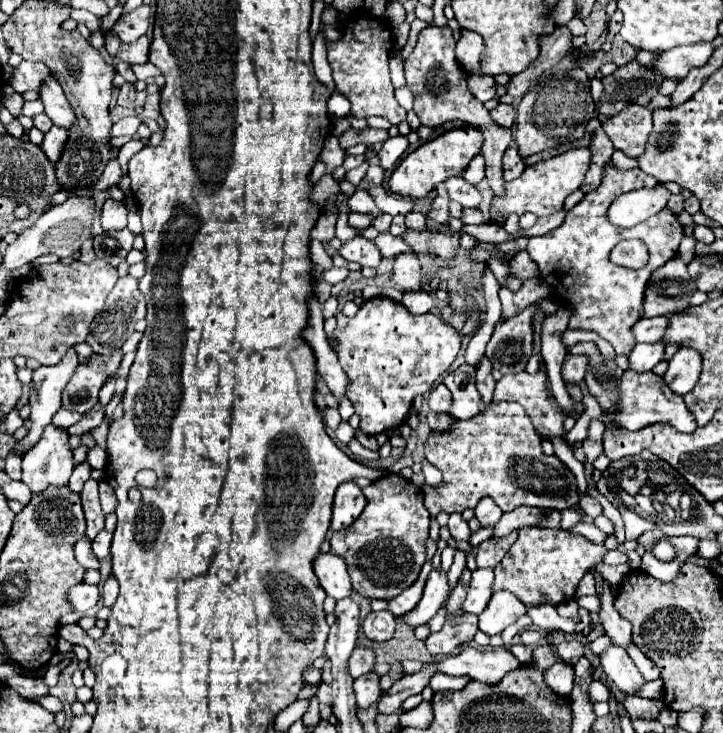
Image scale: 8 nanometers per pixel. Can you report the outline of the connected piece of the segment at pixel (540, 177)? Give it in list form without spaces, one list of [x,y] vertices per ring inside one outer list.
[[[581,147],[581,149],[567,151],[563,155],[551,157],[547,161],[539,161],[535,165],[527,165],[525,171],[521,173],[521,177],[505,183],[505,195],[493,197],[491,209],[489,209],[491,221],[501,225],[513,213],[515,215],[523,215],[523,213],[531,211],[537,217],[545,217],[545,215],[553,215],[553,213],[561,211],[565,197],[581,187],[585,171],[589,167],[589,159],[591,159],[589,149]]]

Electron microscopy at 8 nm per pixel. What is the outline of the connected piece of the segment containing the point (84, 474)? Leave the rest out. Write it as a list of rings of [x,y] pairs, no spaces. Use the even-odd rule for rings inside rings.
[[[83,461],[83,463],[79,463],[79,465],[75,465],[75,469],[73,469],[73,475],[71,475],[71,481],[69,481],[69,487],[73,489],[73,491],[81,491],[81,487],[83,487],[83,483],[91,477],[91,465],[87,463],[87,461]]]

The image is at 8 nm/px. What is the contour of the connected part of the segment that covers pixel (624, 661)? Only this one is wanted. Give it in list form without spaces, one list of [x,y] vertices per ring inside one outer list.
[[[613,645],[605,653],[601,653],[601,667],[605,669],[609,681],[615,683],[625,695],[639,695],[641,687],[647,683],[627,651],[621,647]]]

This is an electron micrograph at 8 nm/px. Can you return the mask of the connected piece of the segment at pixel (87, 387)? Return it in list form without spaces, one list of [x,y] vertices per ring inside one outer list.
[[[115,351],[109,357],[103,355],[91,357],[87,365],[79,365],[63,391],[61,407],[87,413],[97,403],[97,393],[103,381],[115,375],[119,363],[121,363],[121,351]]]

